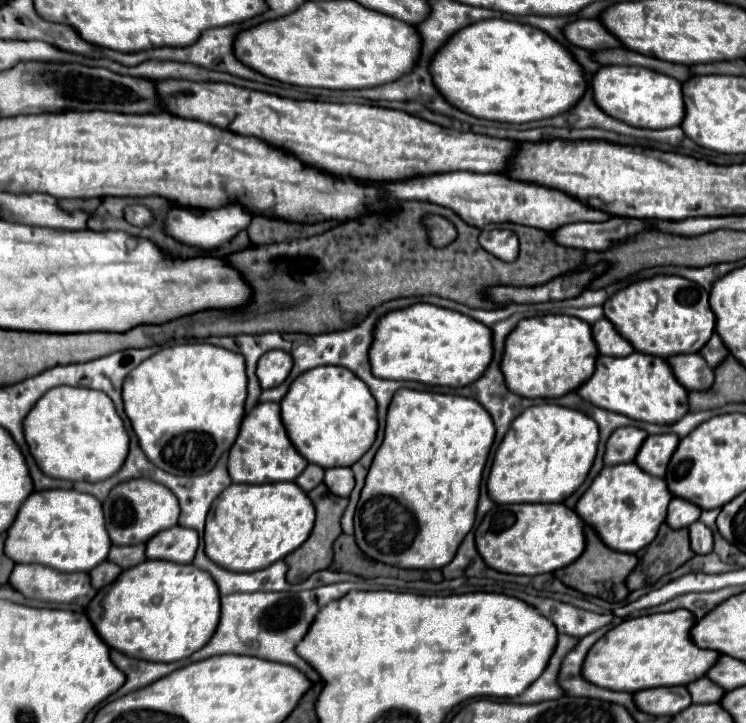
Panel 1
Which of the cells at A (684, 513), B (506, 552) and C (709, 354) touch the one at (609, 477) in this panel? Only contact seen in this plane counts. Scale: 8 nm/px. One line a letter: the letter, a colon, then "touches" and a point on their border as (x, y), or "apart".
A: touches (666, 509)
B: touches (579, 516)
C: apart

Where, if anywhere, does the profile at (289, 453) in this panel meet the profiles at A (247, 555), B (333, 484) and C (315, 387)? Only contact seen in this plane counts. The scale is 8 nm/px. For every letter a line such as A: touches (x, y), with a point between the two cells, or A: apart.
A: touches (263, 482)
B: apart
C: touches (288, 436)

